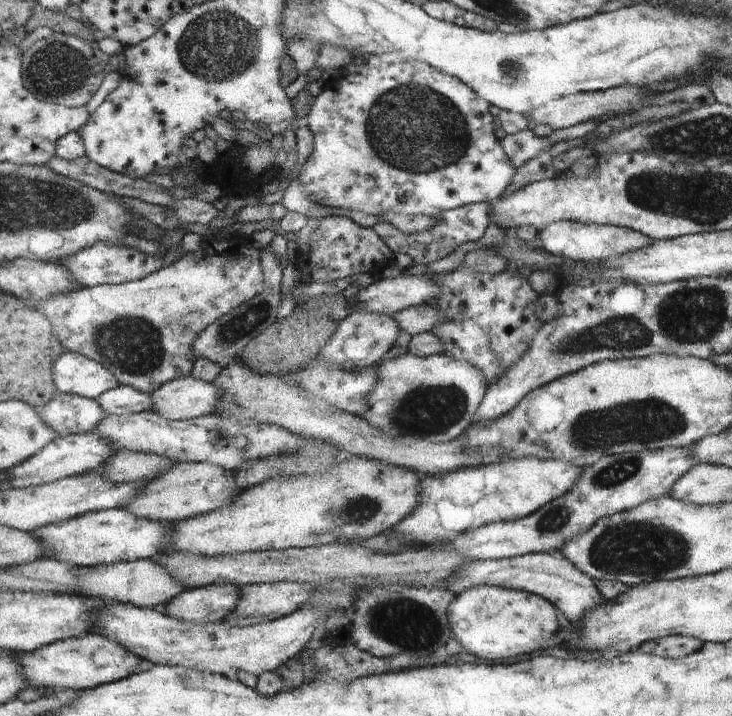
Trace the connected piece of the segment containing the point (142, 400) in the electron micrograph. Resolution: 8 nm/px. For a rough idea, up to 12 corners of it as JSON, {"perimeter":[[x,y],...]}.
{"perimeter":[[119,384],[95,399],[105,415],[152,410],[150,394]]}

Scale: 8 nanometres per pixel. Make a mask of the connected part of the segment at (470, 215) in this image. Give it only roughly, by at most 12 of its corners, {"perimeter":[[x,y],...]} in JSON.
{"perimeter":[[491,203],[444,211],[427,231],[407,235],[375,224],[394,253],[428,265],[474,242],[490,223]]}

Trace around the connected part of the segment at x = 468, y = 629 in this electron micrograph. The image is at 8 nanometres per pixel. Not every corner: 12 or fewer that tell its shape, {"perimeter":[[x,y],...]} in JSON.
{"perimeter":[[496,585],[452,598],[452,637],[486,660],[532,654],[550,601]]}

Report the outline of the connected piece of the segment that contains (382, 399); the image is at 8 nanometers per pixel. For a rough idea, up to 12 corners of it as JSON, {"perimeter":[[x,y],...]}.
{"perimeter":[[445,352],[381,362],[360,417],[392,438],[447,443],[485,375]]}

